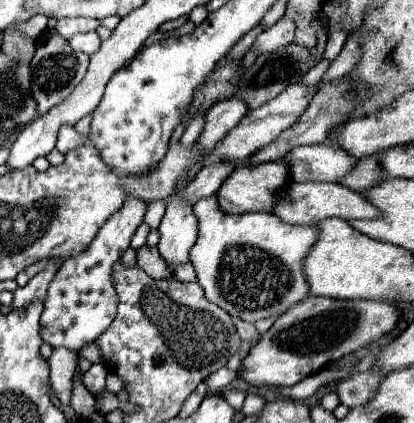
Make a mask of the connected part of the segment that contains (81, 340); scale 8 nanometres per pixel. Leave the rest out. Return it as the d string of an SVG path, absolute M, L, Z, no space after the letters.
M127 195L123 207L107 219L87 251L63 261L49 285L45 309L41 315L41 337L45 343L51 347L79 351L93 343L111 325L117 313L117 293L111 283L111 267L129 247L135 229L143 223L145 211L147 201L135 195Z

